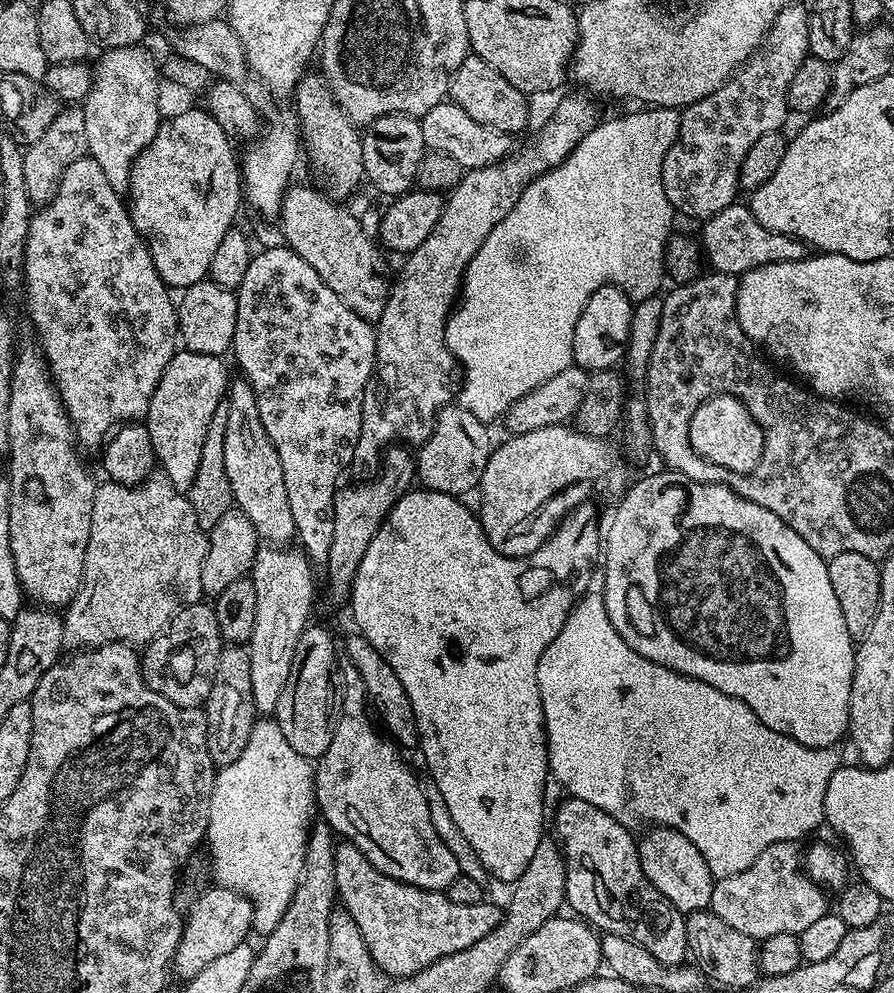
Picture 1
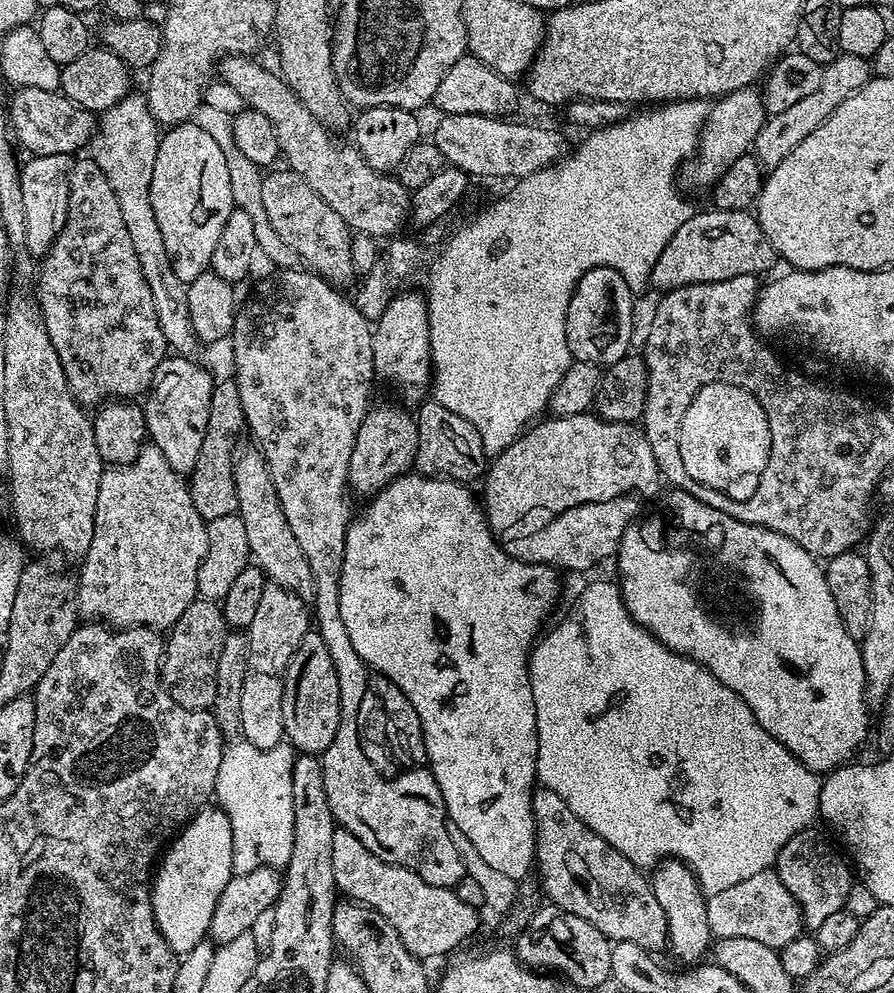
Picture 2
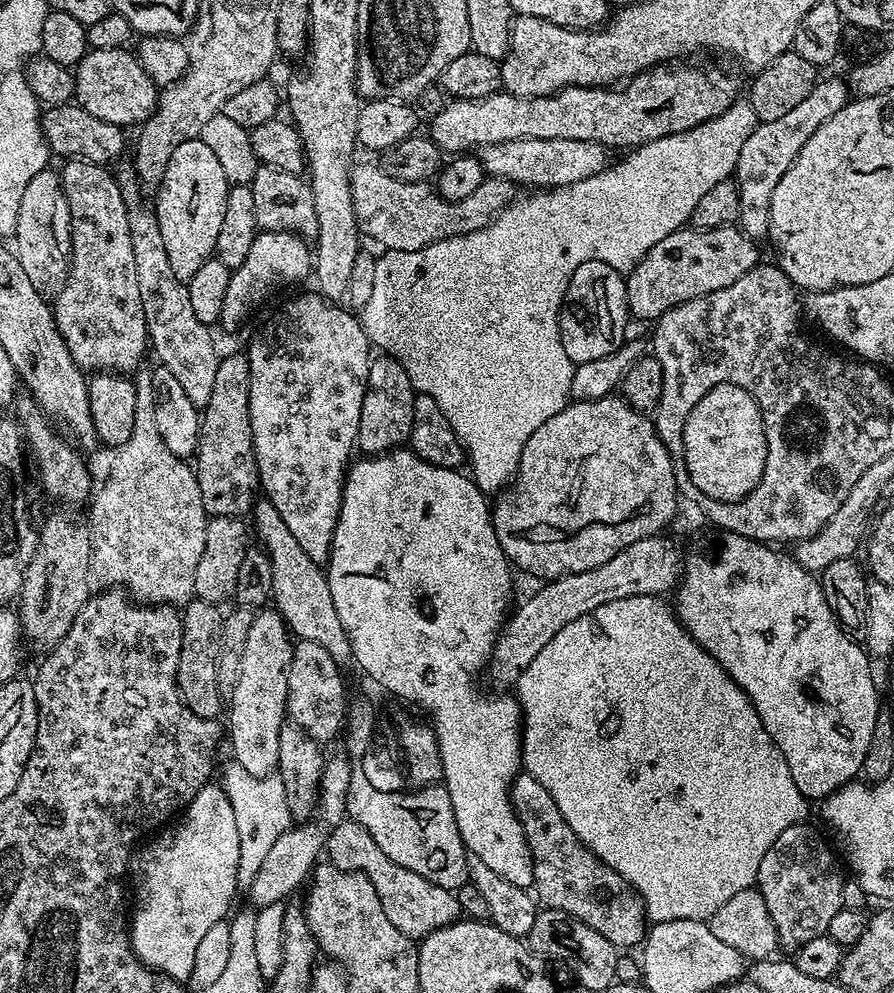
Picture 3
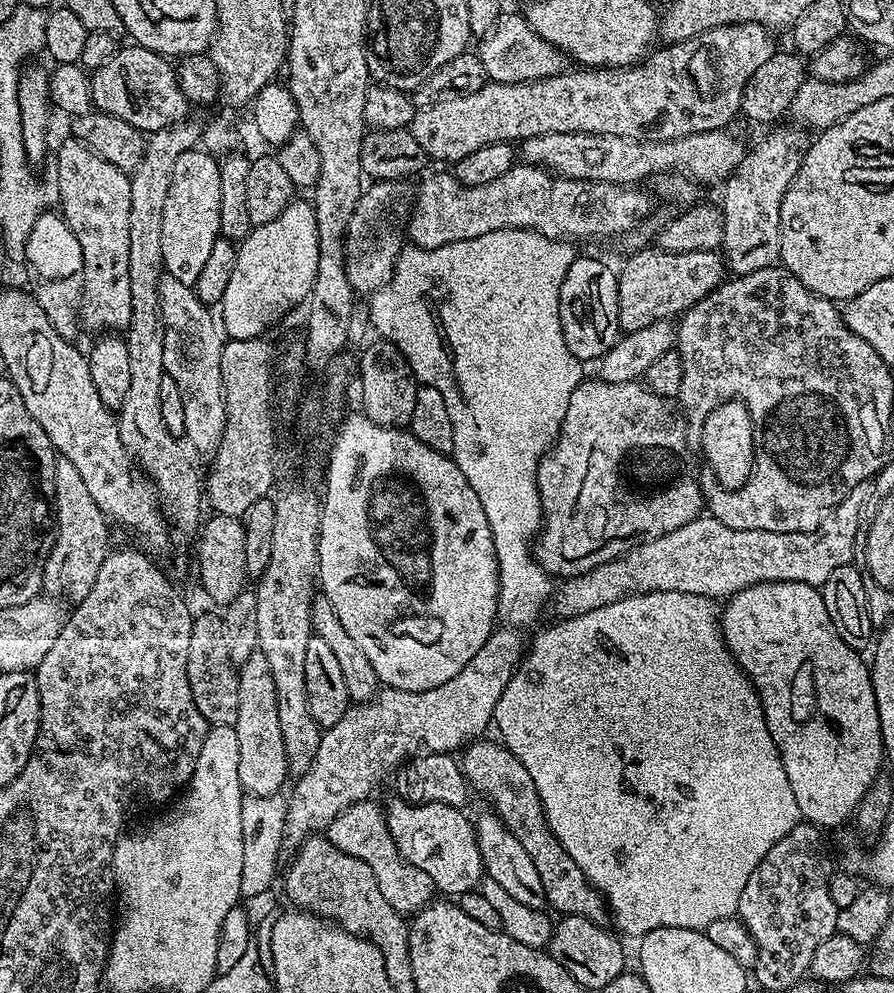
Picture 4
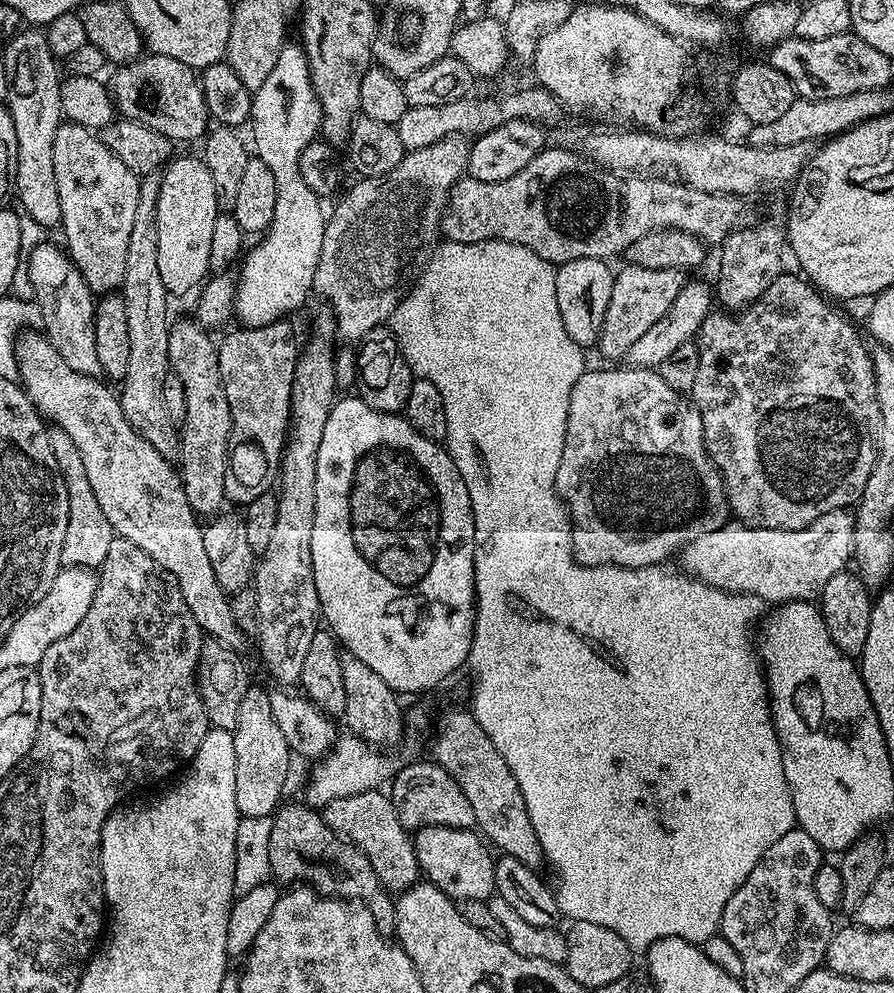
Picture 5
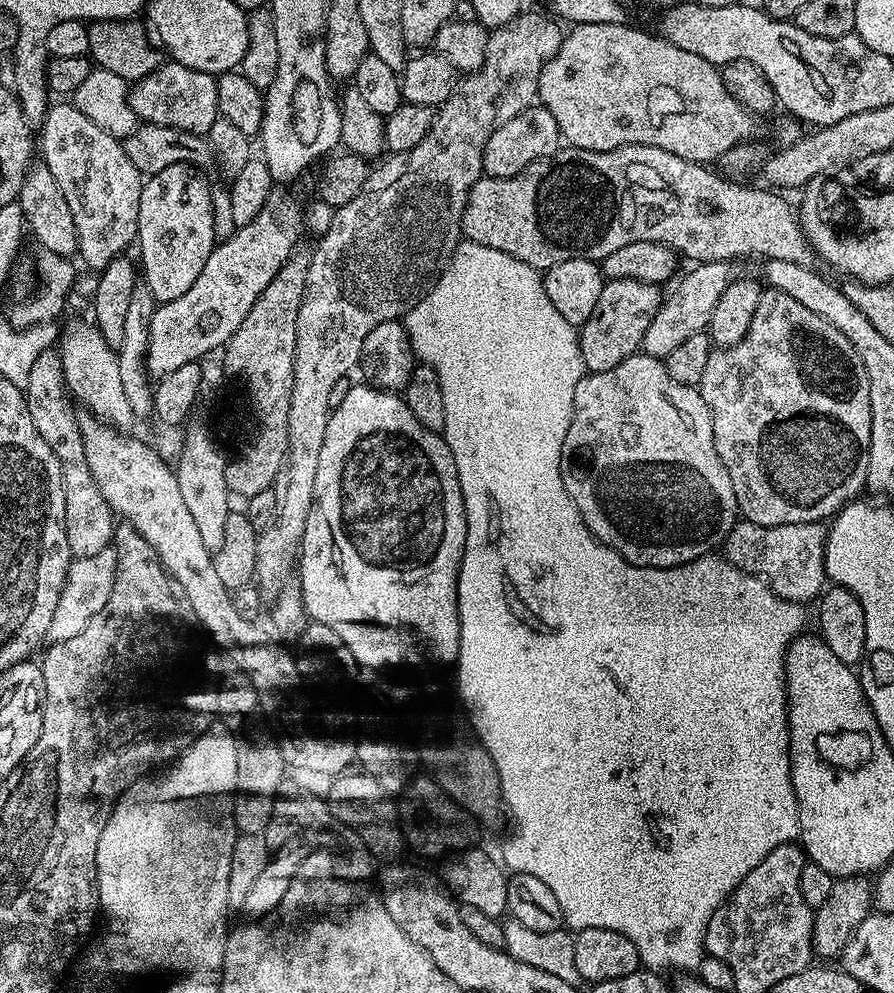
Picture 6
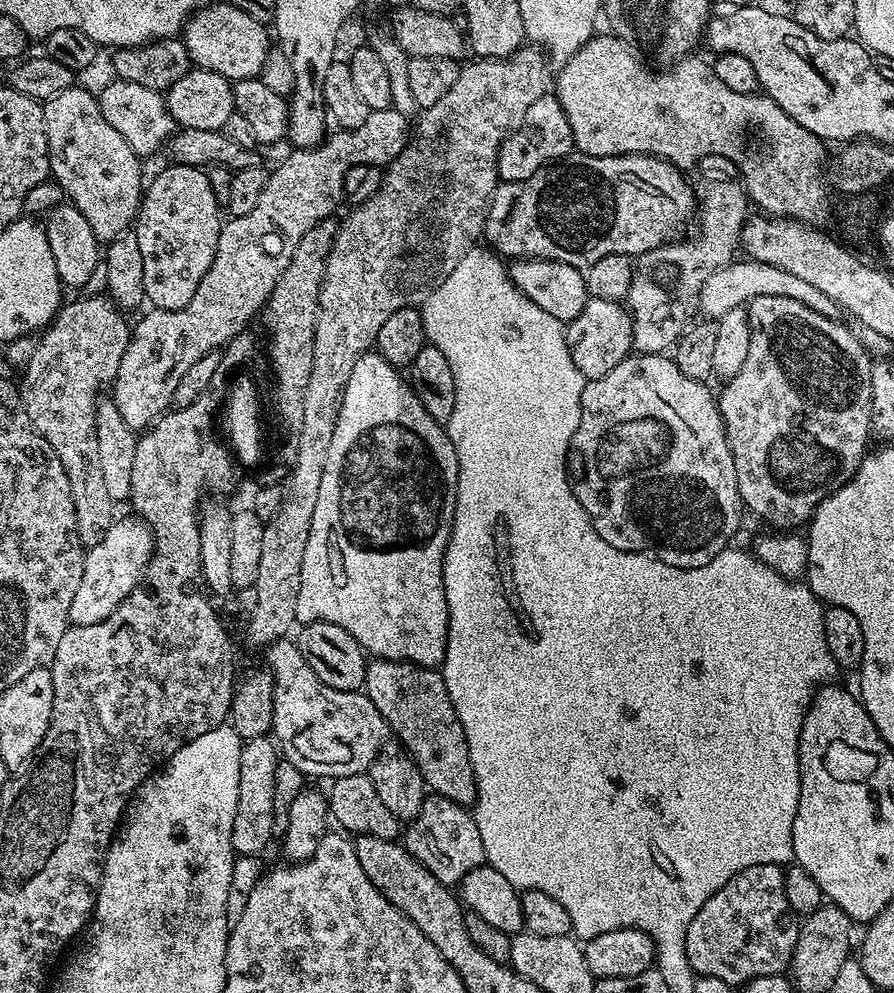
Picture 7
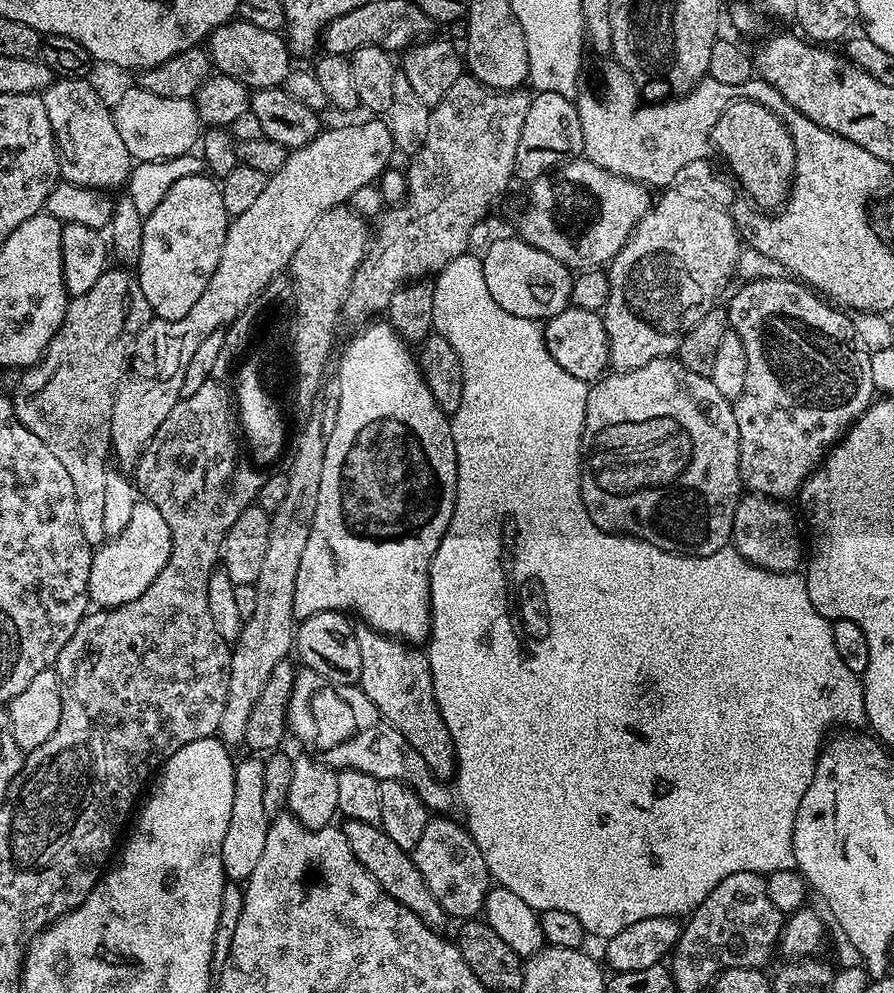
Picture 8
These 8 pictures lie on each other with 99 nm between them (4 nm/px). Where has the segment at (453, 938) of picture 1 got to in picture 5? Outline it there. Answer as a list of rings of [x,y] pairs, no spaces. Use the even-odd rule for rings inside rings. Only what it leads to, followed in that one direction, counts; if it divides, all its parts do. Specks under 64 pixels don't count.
[[[377,790],[350,794],[350,798],[334,798],[334,802],[323,808],[322,815],[326,826],[351,840],[358,850],[362,850],[362,854],[366,854],[366,858],[370,858],[370,866],[374,866],[378,882],[389,893],[406,892],[421,879],[422,873],[413,837],[409,829],[402,826],[392,805],[391,795]]]

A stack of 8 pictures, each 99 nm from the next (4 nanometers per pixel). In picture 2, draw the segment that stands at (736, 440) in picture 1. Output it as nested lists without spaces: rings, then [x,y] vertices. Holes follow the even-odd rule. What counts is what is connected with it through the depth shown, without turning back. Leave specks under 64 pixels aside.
[[[711,383],[709,386],[704,386],[681,413],[679,453],[682,464],[690,477],[710,490],[726,488],[730,484],[738,483],[742,478],[759,477],[765,469],[766,462],[769,461],[771,449],[772,435],[765,408],[744,387],[729,383]]]

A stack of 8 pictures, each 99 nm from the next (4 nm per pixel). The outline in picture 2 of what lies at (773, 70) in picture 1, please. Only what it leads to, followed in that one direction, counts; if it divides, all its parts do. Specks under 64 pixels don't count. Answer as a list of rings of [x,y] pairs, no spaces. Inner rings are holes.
[[[755,87],[734,90],[727,96],[719,97],[709,107],[704,129],[700,131],[698,151],[687,161],[683,169],[683,187],[711,189],[716,181],[722,178],[722,174],[730,170],[733,162],[738,162],[738,158],[749,155],[765,119],[764,97]]]

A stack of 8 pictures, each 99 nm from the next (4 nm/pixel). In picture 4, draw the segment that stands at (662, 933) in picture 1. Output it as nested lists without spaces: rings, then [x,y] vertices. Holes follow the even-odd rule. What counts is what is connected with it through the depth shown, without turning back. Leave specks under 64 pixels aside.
[[[477,738],[471,741],[463,749],[464,757],[461,755],[458,760],[471,791],[481,792],[488,799],[487,807],[500,817],[510,834],[514,834],[514,838],[522,842],[526,854],[530,854],[538,870],[538,878],[542,878],[542,890],[546,890],[547,907],[557,908],[564,916],[581,916],[603,925],[604,919],[607,921],[610,916],[608,905],[550,830],[544,817],[542,802],[538,798],[538,790],[534,786],[534,778],[530,778],[526,766],[522,766],[522,762],[518,762],[516,755],[505,748],[503,743],[488,739]]]

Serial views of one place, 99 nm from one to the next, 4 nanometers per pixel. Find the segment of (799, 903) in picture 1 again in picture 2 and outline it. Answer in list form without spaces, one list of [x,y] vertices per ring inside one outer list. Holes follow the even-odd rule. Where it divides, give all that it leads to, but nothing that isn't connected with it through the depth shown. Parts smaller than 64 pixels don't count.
[[[775,870],[753,874],[746,878],[746,882],[738,882],[722,890],[722,894],[707,897],[707,902],[706,922],[713,937],[750,938],[751,941],[762,942],[763,946],[779,950],[786,946],[786,942],[794,942],[794,938],[801,935],[800,907],[790,890],[782,886]]]

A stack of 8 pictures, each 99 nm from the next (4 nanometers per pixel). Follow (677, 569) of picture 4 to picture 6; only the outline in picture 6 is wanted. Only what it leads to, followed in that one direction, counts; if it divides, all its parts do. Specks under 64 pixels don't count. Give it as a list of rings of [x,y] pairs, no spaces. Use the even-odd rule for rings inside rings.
[[[741,519],[733,526],[732,533],[724,541],[722,548],[731,564],[765,580],[783,600],[804,604],[808,600],[815,601],[825,591],[824,551],[827,541],[828,528],[820,522],[758,526]]]

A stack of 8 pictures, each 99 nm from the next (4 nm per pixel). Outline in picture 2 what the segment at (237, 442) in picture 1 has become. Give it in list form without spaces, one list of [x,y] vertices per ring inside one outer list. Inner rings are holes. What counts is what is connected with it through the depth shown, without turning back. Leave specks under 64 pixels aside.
[[[252,446],[243,452],[244,449],[233,459],[232,469],[234,488],[238,494],[236,512],[246,525],[246,539],[250,542],[252,560],[271,583],[282,586],[296,596],[311,597],[310,565],[306,562],[306,554],[302,554],[302,546],[298,546],[294,533],[290,531],[290,522],[286,522],[286,514],[282,510],[282,502],[278,502],[278,490],[274,490],[274,478],[270,478],[264,456]]]

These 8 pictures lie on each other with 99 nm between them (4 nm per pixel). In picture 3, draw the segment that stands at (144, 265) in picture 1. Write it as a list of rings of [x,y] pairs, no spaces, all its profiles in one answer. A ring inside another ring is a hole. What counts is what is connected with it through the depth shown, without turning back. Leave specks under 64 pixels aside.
[[[69,159],[65,168],[60,172],[60,181],[64,184],[66,202],[72,207],[72,263],[68,266],[68,281],[61,286],[59,292],[54,296],[54,315],[56,325],[70,350],[77,366],[84,369],[85,373],[95,374],[109,370],[121,374],[131,373],[139,369],[144,360],[144,351],[147,353],[150,348],[148,338],[148,327],[146,326],[146,314],[142,310],[142,294],[138,294],[138,274],[134,274],[134,246],[130,246],[130,222],[126,202],[122,202],[122,190],[115,175],[105,165],[92,164],[89,160]]]

